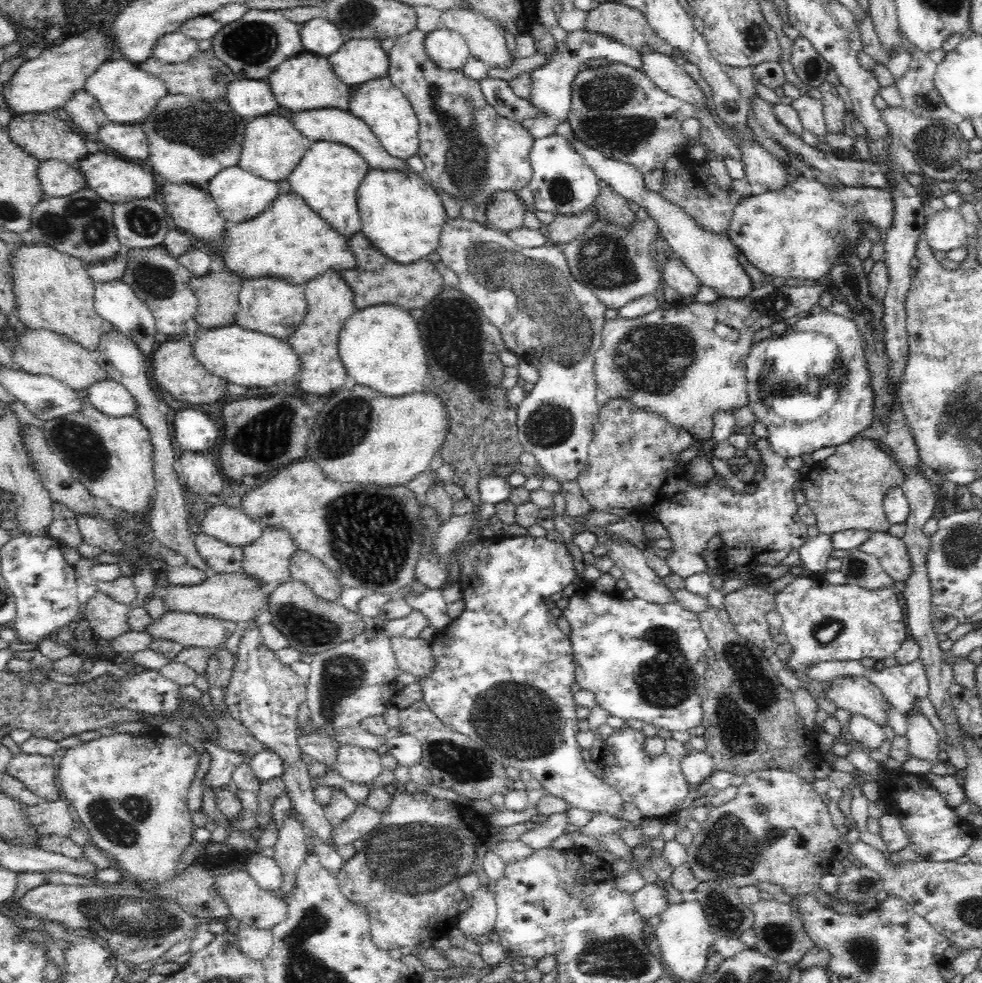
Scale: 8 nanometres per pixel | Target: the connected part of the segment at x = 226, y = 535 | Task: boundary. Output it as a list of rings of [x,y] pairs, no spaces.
[[[227,502],[218,506],[210,505],[210,510],[205,510],[202,523],[203,532],[208,536],[236,548],[252,544],[263,531],[260,524]]]

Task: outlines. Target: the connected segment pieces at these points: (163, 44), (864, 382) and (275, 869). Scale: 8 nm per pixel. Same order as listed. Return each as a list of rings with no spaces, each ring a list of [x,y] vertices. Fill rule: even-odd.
[[[182,31],[165,34],[158,40],[150,55],[164,63],[186,62],[198,52],[198,40],[187,37]]]
[[[825,309],[819,314],[810,313],[787,328],[790,335],[773,339],[767,349],[768,340],[758,342],[745,361],[745,371],[748,374],[747,406],[756,416],[756,422],[766,425],[766,439],[773,451],[785,460],[827,446],[844,444],[858,432],[866,430],[873,420],[873,394],[868,368],[865,368],[864,341],[860,338],[860,332],[857,332],[856,324],[844,314]]]
[[[254,853],[245,864],[246,870],[254,877],[258,886],[266,891],[277,892],[282,886],[282,867],[274,860],[274,857]]]

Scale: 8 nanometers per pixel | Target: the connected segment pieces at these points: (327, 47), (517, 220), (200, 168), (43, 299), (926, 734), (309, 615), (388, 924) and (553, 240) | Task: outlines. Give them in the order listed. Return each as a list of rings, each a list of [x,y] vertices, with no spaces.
[[[321,17],[300,25],[300,40],[304,51],[322,56],[334,54],[345,43],[340,29]]]
[[[506,190],[494,193],[485,216],[493,229],[508,233],[524,227],[524,216],[529,209],[517,193]]]
[[[168,93],[141,125],[149,140],[150,165],[155,172],[166,182],[188,182],[206,188],[220,170],[238,164],[247,121],[236,118],[225,99],[208,102]]]
[[[23,243],[16,245],[10,254],[10,273],[12,273],[12,290],[14,300],[18,300],[20,320],[26,328],[32,330],[51,330],[73,342],[80,344],[88,351],[96,352],[100,338],[114,328],[105,321],[95,309],[95,284],[88,275],[88,266],[80,258],[75,258],[42,243]]]
[[[916,709],[916,714],[906,726],[906,738],[909,741],[908,752],[912,757],[930,761],[933,766],[942,762],[938,759],[943,745],[930,720]]]
[[[294,579],[277,586],[269,594],[267,609],[272,614],[271,623],[288,639],[288,645],[306,655],[330,650],[366,630],[358,612],[350,611],[338,602],[321,600],[308,585]]]
[[[399,788],[392,798],[390,806],[382,812],[381,822],[377,825],[377,828],[374,828],[374,830],[368,832],[362,839],[353,843],[355,848],[354,856],[347,860],[335,875],[344,896],[348,898],[349,901],[352,901],[352,904],[358,905],[364,912],[368,913],[371,926],[371,939],[375,942],[375,945],[385,951],[394,950],[394,948],[409,951],[418,946],[422,940],[426,940],[426,938],[436,938],[440,932],[444,934],[448,928],[457,926],[459,914],[461,913],[458,909],[458,903],[465,898],[465,894],[458,886],[458,879],[471,872],[472,863],[475,858],[479,857],[481,850],[490,843],[490,822],[488,817],[482,816],[482,814],[474,811],[469,804],[461,805],[454,801],[440,800],[432,795],[424,795],[424,793],[421,792],[409,793]]]
[[[596,203],[578,217],[556,217],[555,220],[543,228],[549,245],[559,246],[571,242],[578,235],[581,235],[594,220],[598,220]]]

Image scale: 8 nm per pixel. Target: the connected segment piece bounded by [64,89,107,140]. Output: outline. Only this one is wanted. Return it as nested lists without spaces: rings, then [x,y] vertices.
[[[84,89],[77,90],[64,105],[64,110],[72,122],[80,128],[82,135],[98,140],[98,129],[107,121],[104,111],[96,99]]]

